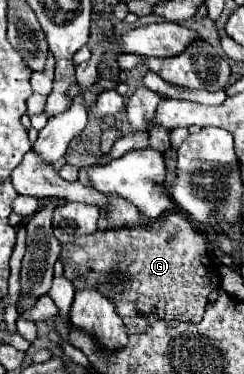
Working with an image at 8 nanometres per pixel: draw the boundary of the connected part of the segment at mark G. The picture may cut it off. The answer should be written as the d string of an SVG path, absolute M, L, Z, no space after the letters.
M172 212L158 220L138 224L130 230L104 230L94 232L90 236L78 238L74 244L62 244L62 262L64 262L64 276L72 282L76 290L94 288L102 292L102 296L110 298L116 306L118 316L122 318L128 334L144 334L148 326L156 320L178 320L178 322L200 322L206 310L208 294L220 288L220 278L208 260L208 240L202 232L194 230L192 224Z

